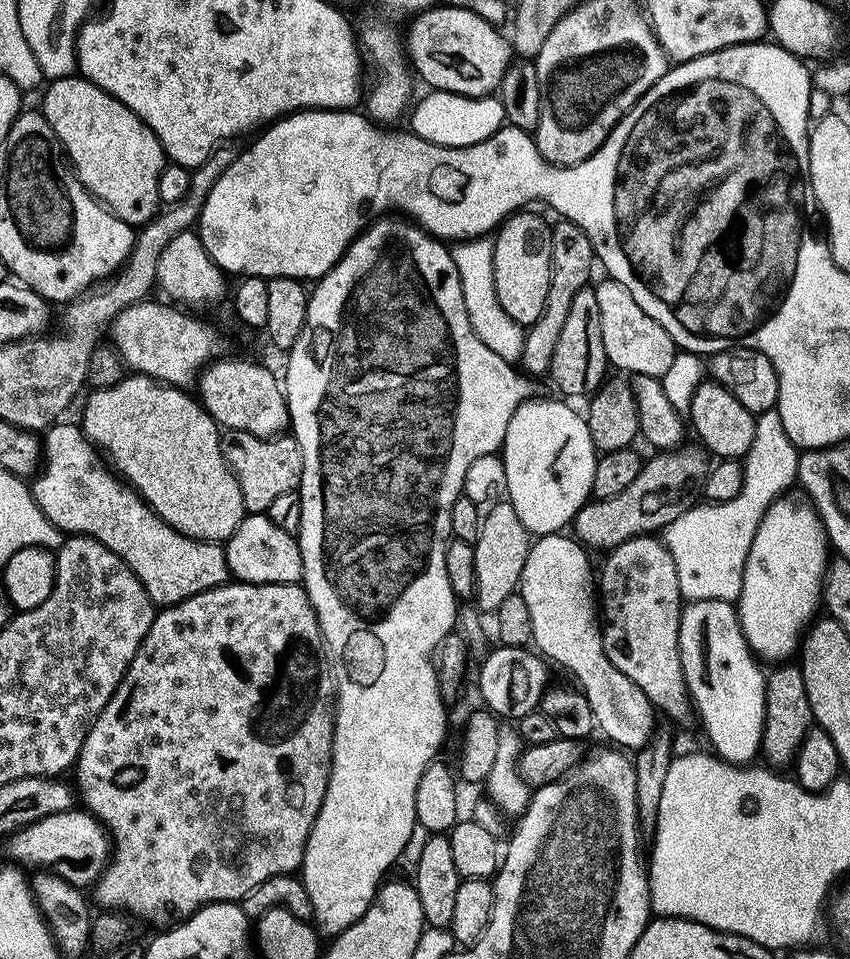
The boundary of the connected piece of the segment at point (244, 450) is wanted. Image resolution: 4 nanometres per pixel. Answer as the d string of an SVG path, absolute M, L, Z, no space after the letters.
M228 430L223 433L220 448L224 451L224 461L236 475L244 495L244 507L249 513L267 513L270 502L274 502L278 494L295 492L299 489L304 459L295 435L281 434L275 438L269 438L255 436L249 432Z

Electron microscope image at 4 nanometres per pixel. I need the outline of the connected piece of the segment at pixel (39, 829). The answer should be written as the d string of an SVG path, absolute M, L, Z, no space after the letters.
M87 810L50 814L7 837L9 861L32 870L55 870L81 890L95 885L107 866L112 850L108 829Z

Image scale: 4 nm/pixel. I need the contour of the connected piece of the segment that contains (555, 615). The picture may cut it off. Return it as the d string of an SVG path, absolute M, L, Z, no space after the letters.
M559 532L537 537L529 545L526 564L520 575L518 592L529 607L533 645L545 659L551 663L556 662L576 676L580 682L579 689L590 704L590 710L594 713L597 729L601 734L603 732L608 739L616 743L613 745L635 752L644 748L651 740L657 727L657 713L641 688L630 682L610 662L602 649L602 624L598 613L594 568L591 568L588 560L589 553L578 540L564 535L566 534Z

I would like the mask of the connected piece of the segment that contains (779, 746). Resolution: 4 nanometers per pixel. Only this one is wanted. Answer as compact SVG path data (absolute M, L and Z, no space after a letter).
M780 662L773 672L767 673L764 681L766 714L764 715L764 737L760 743L762 756L772 764L791 765L800 752L808 731L814 727L810 698L806 698L806 678L799 663Z

